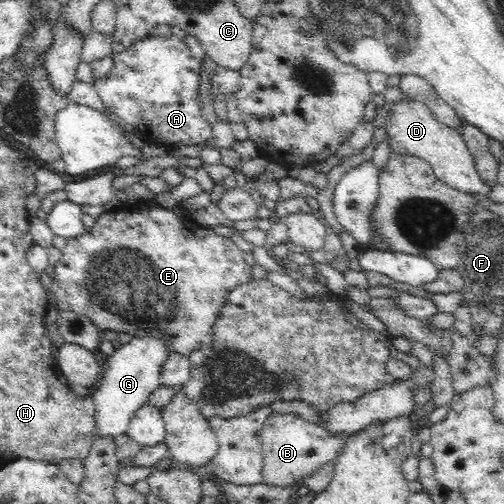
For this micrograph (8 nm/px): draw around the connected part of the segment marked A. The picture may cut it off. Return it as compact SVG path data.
M152 33L125 51L113 53L112 57L113 69L92 84L102 103L124 123L132 125L147 141L165 147L210 142L213 138L211 125L202 117L195 100L201 62L192 55L184 41L173 34L160 37Z

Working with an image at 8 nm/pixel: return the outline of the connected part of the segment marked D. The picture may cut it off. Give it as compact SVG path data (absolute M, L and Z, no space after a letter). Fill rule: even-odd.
M404 98L394 107L391 117L386 123L386 127L387 139L391 143L392 151L399 152L400 154L415 154L423 158L434 169L436 178L440 179L450 188L456 189L466 195L473 194L477 197L487 197L490 194L490 190L492 190L492 186L496 185L496 182L490 184L485 178L482 178L474 162L474 157L467 149L467 144L458 130L438 120L432 114L432 110L424 103L412 102Z

